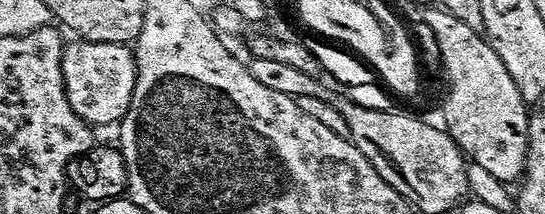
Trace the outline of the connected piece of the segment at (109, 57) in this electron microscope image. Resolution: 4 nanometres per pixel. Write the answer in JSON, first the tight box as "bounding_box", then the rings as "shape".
{"bounding_box":[61,40,141,128],"shape":[[[83,40],[71,45],[61,57],[64,93],[77,116],[91,128],[120,125],[129,112],[131,96],[138,91],[137,82],[141,80],[138,63],[131,52],[123,53],[119,47],[114,42]]]}

